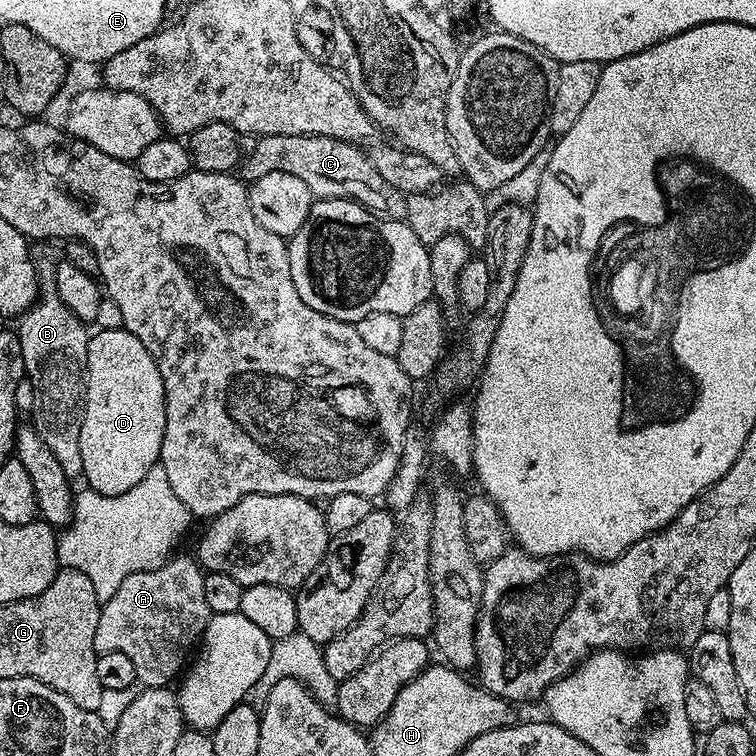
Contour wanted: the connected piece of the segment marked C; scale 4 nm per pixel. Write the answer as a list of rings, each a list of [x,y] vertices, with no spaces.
[[[298,134],[261,136],[251,145],[250,151],[242,161],[242,176],[245,181],[251,182],[275,172],[294,174],[294,178],[302,178],[302,182],[306,182],[313,197],[322,200],[352,200],[368,211],[375,212],[381,218],[404,220],[408,211],[405,193],[390,186],[390,182],[386,182],[386,178],[382,178],[382,174],[378,174],[378,170],[373,166],[371,155],[360,148],[363,147],[346,140],[335,140],[325,136],[299,136]]]

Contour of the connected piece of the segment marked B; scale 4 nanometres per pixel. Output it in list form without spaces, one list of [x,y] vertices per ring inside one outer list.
[[[48,282],[39,289],[38,302],[19,317],[20,338],[19,359],[24,360],[28,371],[26,383],[32,387],[34,402],[30,409],[31,427],[50,446],[50,454],[58,458],[62,470],[69,478],[83,477],[82,454],[78,450],[80,417],[82,415],[82,397],[86,369],[84,363],[88,357],[88,341],[85,321],[79,320],[58,298],[55,283]]]

